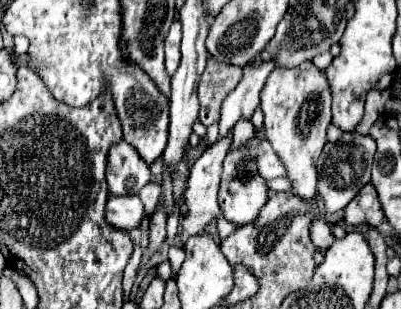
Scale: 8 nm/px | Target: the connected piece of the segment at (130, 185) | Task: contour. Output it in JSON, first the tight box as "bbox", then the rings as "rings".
{"bbox":[107,140,151,196],"rings":[[[123,140],[109,150],[107,156],[107,184],[111,196],[131,196],[151,180],[151,170],[133,146]]]}

